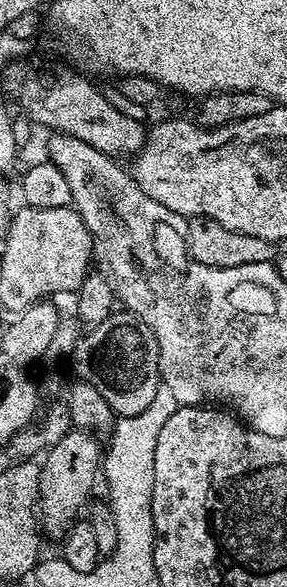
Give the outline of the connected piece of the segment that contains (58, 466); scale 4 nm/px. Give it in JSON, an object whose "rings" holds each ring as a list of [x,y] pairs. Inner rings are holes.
{"rings":[[[70,430],[46,449],[47,457],[41,460],[39,469],[39,515],[46,535],[48,532],[51,536],[62,537],[76,523],[75,515],[79,511],[80,515],[92,499],[95,476],[97,480],[101,472],[101,444],[99,448],[95,440],[98,439],[86,430]]]}

